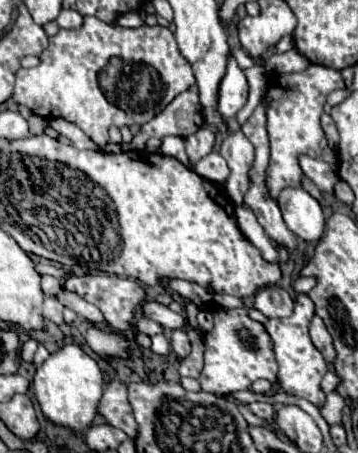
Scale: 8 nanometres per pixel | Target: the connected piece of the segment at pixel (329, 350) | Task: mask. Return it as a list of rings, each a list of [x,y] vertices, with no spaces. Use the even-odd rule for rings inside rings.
[[[313,317],[311,319],[311,327],[309,327],[309,331],[311,331],[311,339],[313,339],[313,345],[323,353],[323,357],[325,357],[325,361],[331,365],[333,363],[333,359],[335,359],[335,347],[333,347],[333,341],[331,341],[331,335],[329,335],[329,331],[327,331],[327,327],[323,325],[323,321],[321,321],[321,317]]]

